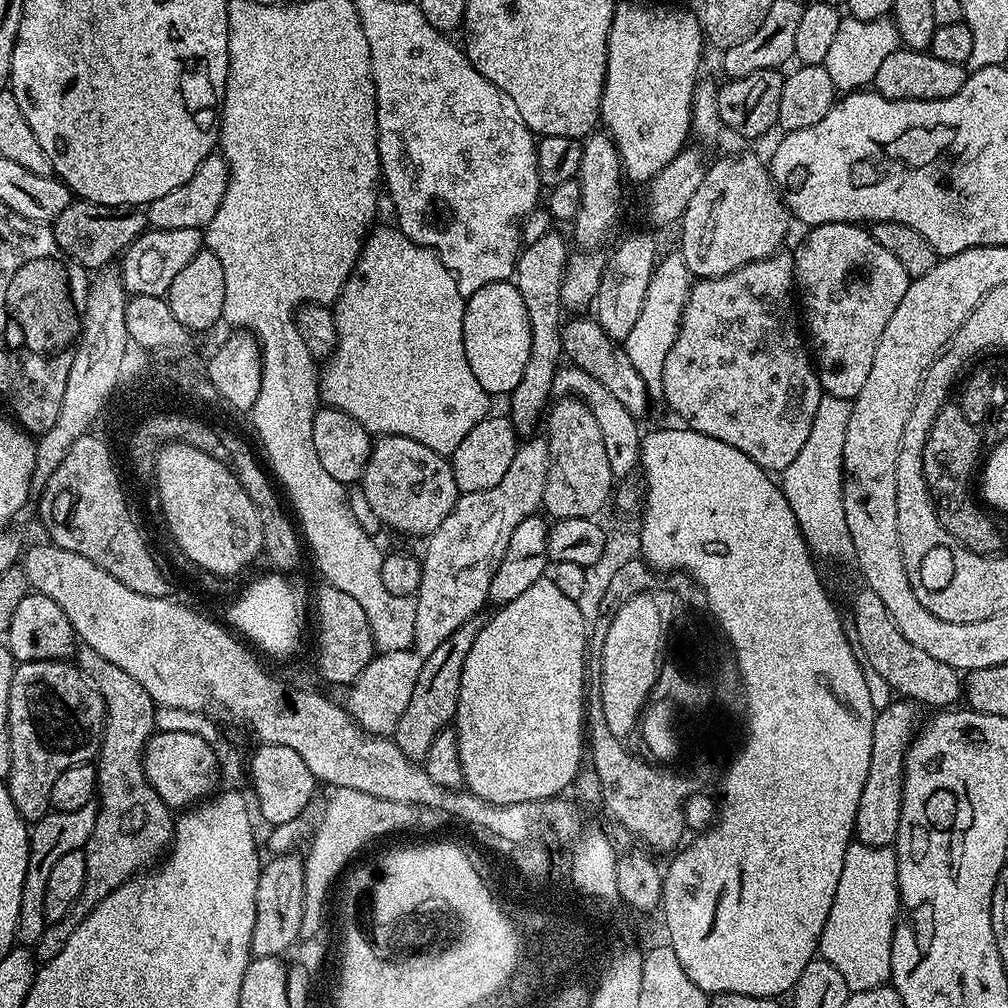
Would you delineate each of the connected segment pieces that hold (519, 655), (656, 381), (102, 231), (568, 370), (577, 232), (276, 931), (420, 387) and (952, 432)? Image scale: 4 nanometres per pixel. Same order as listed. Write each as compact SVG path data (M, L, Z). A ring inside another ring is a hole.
M541 578L529 586L523 594L518 594L514 602L501 604L496 613L480 625L480 632L474 638L474 646L470 646L470 654L466 654L466 662L462 666L460 679L460 697L456 707L454 731L458 742L458 758L462 762L464 788L478 794L486 802L494 802L498 806L510 806L518 802L534 802L550 800L573 787L576 775L582 770L580 759L586 756L586 712L584 716L584 651L588 648L588 628L584 625L584 616L580 613L581 605L577 601L566 598L558 586L550 578Z
M672 250L669 256L661 255L646 290L646 302L642 302L642 314L638 314L638 322L634 322L634 330L623 340L622 347L630 358L634 370L646 382L649 393L660 392L662 386L662 366L666 362L666 354L670 354L670 346L674 346L674 338L680 329L680 319L688 296L692 293L694 277L686 266L684 256L678 250Z
M76 198L66 206L66 210L62 210L62 214L58 214L56 220L51 221L50 227L58 246L63 250L69 261L80 264L83 268L89 270L100 270L105 266L111 265L108 263L115 256L117 259L124 249L129 248L136 241L137 236L141 236L146 231L149 223L148 213L143 207L121 206L115 208L109 204L95 204L83 198Z
M562 366L556 372L552 391L556 394L579 394L584 403L590 406L602 430L602 442L606 442L606 458L610 458L610 470L617 481L626 479L632 471L640 468L642 431L636 425L639 424L637 417L632 416L630 410L626 410L626 406L622 406L622 402L618 402L618 398L610 394L610 390L606 390L601 380L590 378L590 374L586 374L586 370L581 368Z
M594 132L583 141L576 179L580 194L578 214L572 221L576 246L582 250L596 250L620 216L624 180L620 156L611 148L609 139L603 133Z
M276 854L272 861L265 863L260 870L258 878L258 894L256 895L256 909L254 910L254 934L252 935L252 955L279 956L285 955L284 951L295 940L301 939L302 910L306 902L306 882L304 881L304 861L299 855L284 856L288 854Z
M373 227L369 231L368 238L364 242L364 249L360 252L360 257L356 263L355 270L350 274L350 278L344 284L340 297L334 301L334 315L336 318L336 329L338 330L338 342L336 343L336 353L331 360L323 365L320 372L320 400L329 408L337 408L350 418L354 418L363 426L369 434L381 436L401 436L402 438L414 438L414 442L422 442L422 446L430 446L439 456L451 457L454 450L458 450L462 438L478 426L490 414L488 401L490 395L482 388L474 373L470 370L470 363L466 358L466 349L463 345L463 316L466 298L458 290L450 270L442 266L442 262L437 258L435 252L416 244L406 234L402 234L399 227L392 228Z
M944 404L934 418L923 451L923 474L928 492L936 506L936 516L952 536L953 541L980 555L997 555L1003 548L1002 538L993 520L972 500L970 480L976 474L982 458L984 443L980 431L966 419L961 405ZM977 464L977 466L976 466ZM975 470L975 472L974 472Z

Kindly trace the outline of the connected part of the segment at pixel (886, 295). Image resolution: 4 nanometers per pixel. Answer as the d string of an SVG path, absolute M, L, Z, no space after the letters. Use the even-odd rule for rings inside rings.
M817 224L809 232L812 233L794 251L796 288L802 305L802 320L806 325L806 340L814 357L821 389L834 398L853 401L866 383L870 366L874 363L874 350L878 350L878 338L882 338L886 322L890 322L894 310L898 310L898 302L902 302L906 294L910 277L906 270L902 270L894 254L874 242L867 227L858 224Z

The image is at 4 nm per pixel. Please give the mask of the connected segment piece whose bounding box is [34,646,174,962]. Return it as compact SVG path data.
M81 647L74 656L75 663L90 681L99 696L104 699L104 737L100 743L100 755L96 757L96 787L98 807L94 834L90 834L82 851L86 858L86 882L74 906L58 922L44 929L42 938L34 946L37 961L47 962L66 946L66 938L78 930L78 926L118 886L131 880L141 870L147 869L155 856L163 857L174 839L174 812L150 786L144 773L144 747L157 731L158 705L142 690L141 684L122 666L102 658L98 650Z

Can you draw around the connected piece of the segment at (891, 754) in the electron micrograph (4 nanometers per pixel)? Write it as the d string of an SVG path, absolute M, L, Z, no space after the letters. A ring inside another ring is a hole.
M900 698L876 713L872 731L870 770L866 774L866 786L862 786L862 798L858 798L858 814L854 829L855 839L866 846L886 848L895 845L902 806L904 756L918 731L916 711L918 708L915 703Z

